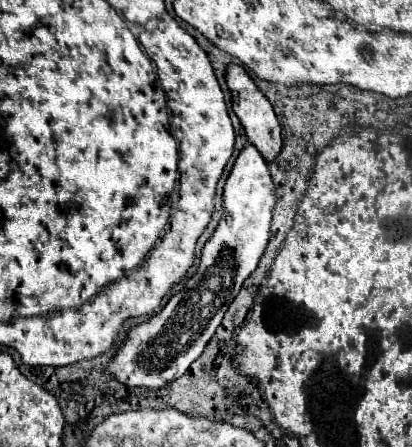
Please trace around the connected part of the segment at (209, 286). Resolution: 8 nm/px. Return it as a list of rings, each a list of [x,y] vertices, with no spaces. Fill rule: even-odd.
[[[246,145],[226,179],[224,213],[212,239],[204,245],[198,271],[158,315],[126,331],[124,343],[106,363],[104,371],[110,377],[128,387],[160,389],[188,371],[222,323],[222,317],[232,299],[238,295],[242,283],[256,269],[270,239],[274,203],[276,193],[268,165],[254,145]]]

